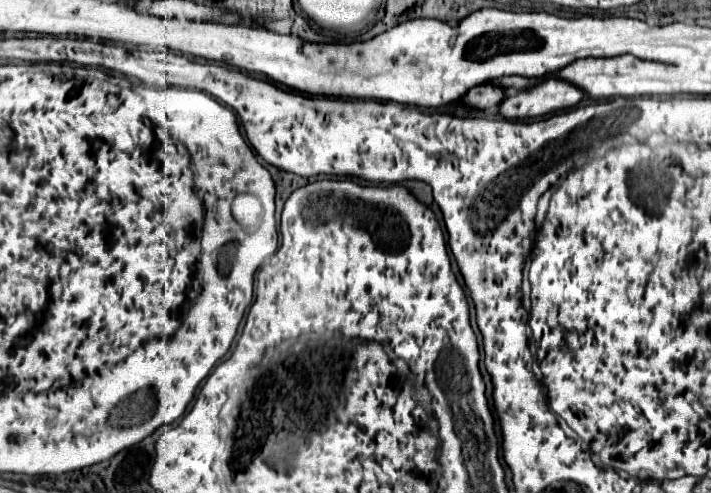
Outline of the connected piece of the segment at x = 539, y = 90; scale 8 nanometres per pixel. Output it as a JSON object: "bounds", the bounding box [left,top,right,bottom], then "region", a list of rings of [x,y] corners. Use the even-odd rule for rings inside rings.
{"bounds":[499,79,585,119],"region":[[[543,79],[525,91],[507,95],[499,105],[499,113],[507,119],[541,117],[551,111],[575,107],[583,97],[585,93],[565,83],[565,79]]]}

